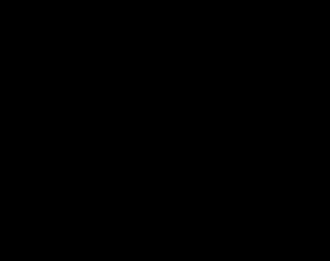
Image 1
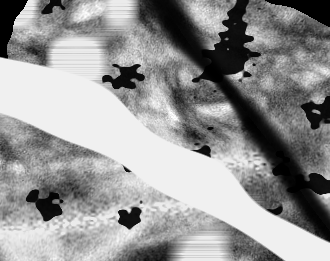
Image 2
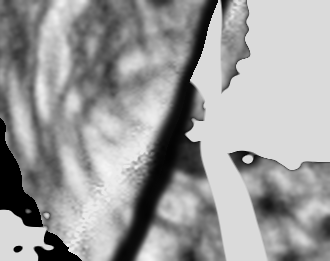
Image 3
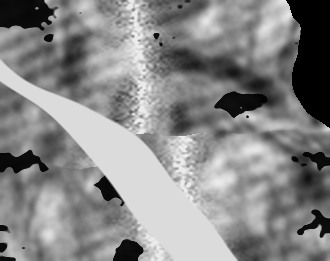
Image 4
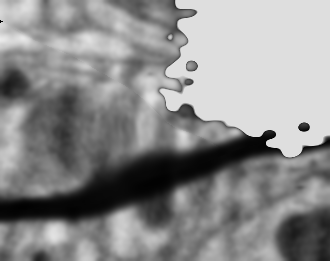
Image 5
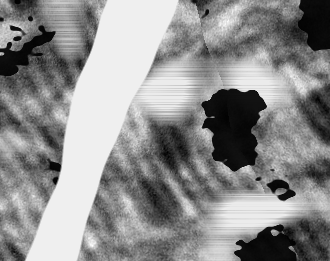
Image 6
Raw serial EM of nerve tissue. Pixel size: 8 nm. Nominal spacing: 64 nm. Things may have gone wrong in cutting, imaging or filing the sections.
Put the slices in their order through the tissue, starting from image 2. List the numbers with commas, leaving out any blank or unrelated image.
2, 4, 6, 5, 3

